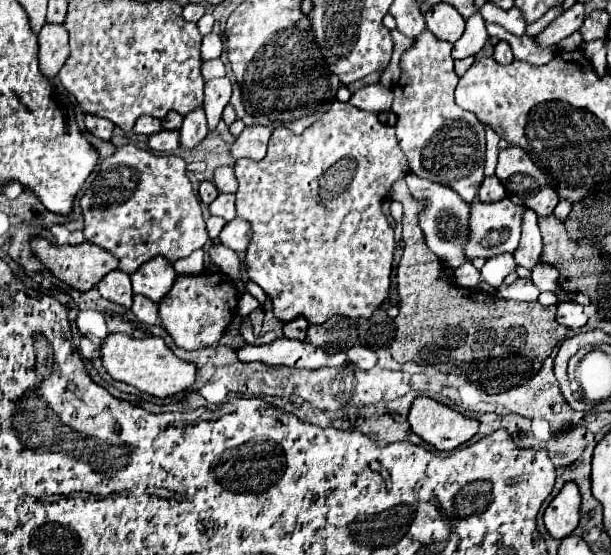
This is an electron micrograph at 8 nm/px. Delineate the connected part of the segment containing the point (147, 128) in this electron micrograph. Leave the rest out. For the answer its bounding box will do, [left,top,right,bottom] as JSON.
[133,117,161,135]

